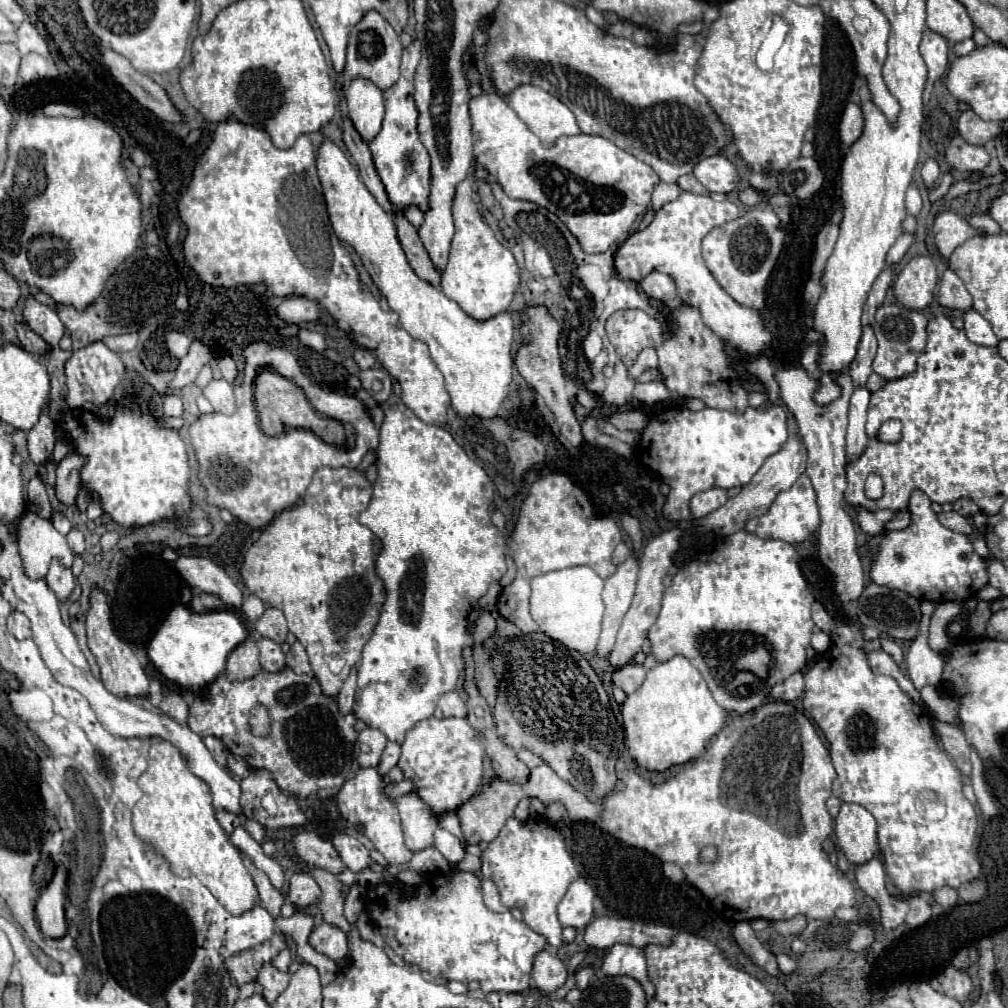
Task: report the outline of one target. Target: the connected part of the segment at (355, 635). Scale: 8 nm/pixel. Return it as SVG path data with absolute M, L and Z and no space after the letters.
M319 467L305 493L305 499L297 507L281 511L261 533L261 537L245 553L241 577L249 593L257 595L269 607L277 607L285 613L289 631L305 647L311 669L325 695L335 697L349 677L351 667L361 659L361 649L373 633L379 621L379 611L385 601L385 589L373 569L373 533L359 523L359 515L371 501L373 487L365 475L339 467Z

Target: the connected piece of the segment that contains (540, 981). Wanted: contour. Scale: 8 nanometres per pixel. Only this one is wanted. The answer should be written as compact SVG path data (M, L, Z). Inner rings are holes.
M543 949L537 953L533 961L533 971L531 971L531 981L535 987L539 987L545 993L555 991L561 987L567 979L567 969L561 959L557 959L551 951Z

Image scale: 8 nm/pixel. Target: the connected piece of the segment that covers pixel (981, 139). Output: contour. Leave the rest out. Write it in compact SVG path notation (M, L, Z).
M967 109L961 113L957 129L959 135L971 145L985 145L1001 131L1001 125L997 121L985 121L979 115L975 115L971 109Z

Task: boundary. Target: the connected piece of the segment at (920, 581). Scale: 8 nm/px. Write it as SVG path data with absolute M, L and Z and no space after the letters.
M913 491L911 501L907 511L911 513L911 525L899 531L889 531L881 545L877 555L871 561L871 581L889 589L899 589L909 593L911 597L917 597L921 601L933 601L933 603L941 603L941 601L957 601L957 603L965 603L969 599L973 599L977 595L979 589L983 589L989 583L989 575L987 575L987 563L985 559L981 559L971 545L971 539L967 535L957 535L955 531L943 527L935 515L935 511L931 509L931 499L925 497L925 493L921 491Z

